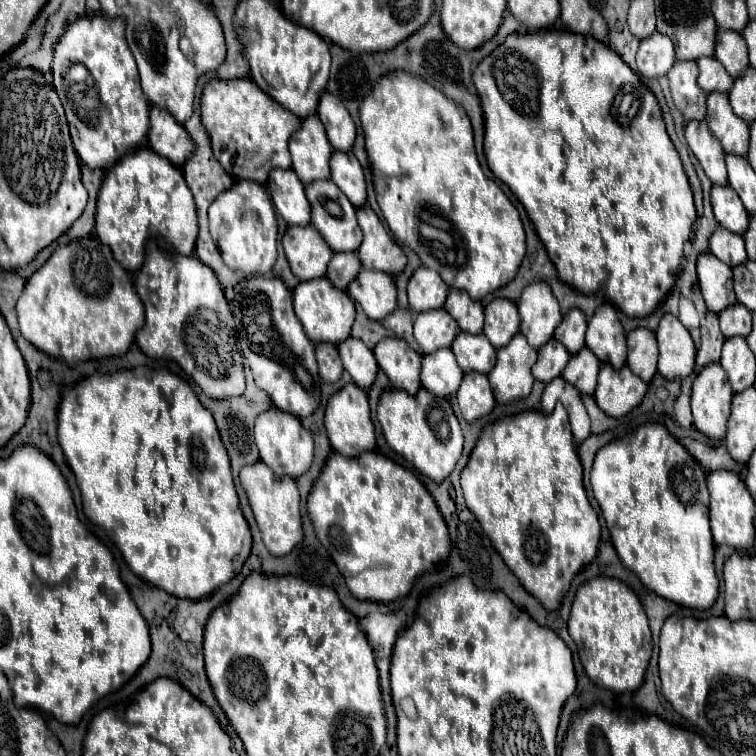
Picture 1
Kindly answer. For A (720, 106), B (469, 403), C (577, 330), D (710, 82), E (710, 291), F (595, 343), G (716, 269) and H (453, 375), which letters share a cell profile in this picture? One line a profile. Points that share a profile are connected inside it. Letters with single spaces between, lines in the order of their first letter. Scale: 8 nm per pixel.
A
B
C
D
E G
F
H

